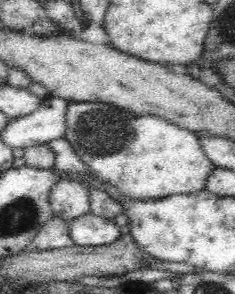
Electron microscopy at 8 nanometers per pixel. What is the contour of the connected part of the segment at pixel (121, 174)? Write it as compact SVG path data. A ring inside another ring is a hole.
M68 101L66 132L62 137L96 177L134 200L156 200L204 190L206 178L215 168L193 132L158 116L138 116L114 104Z

